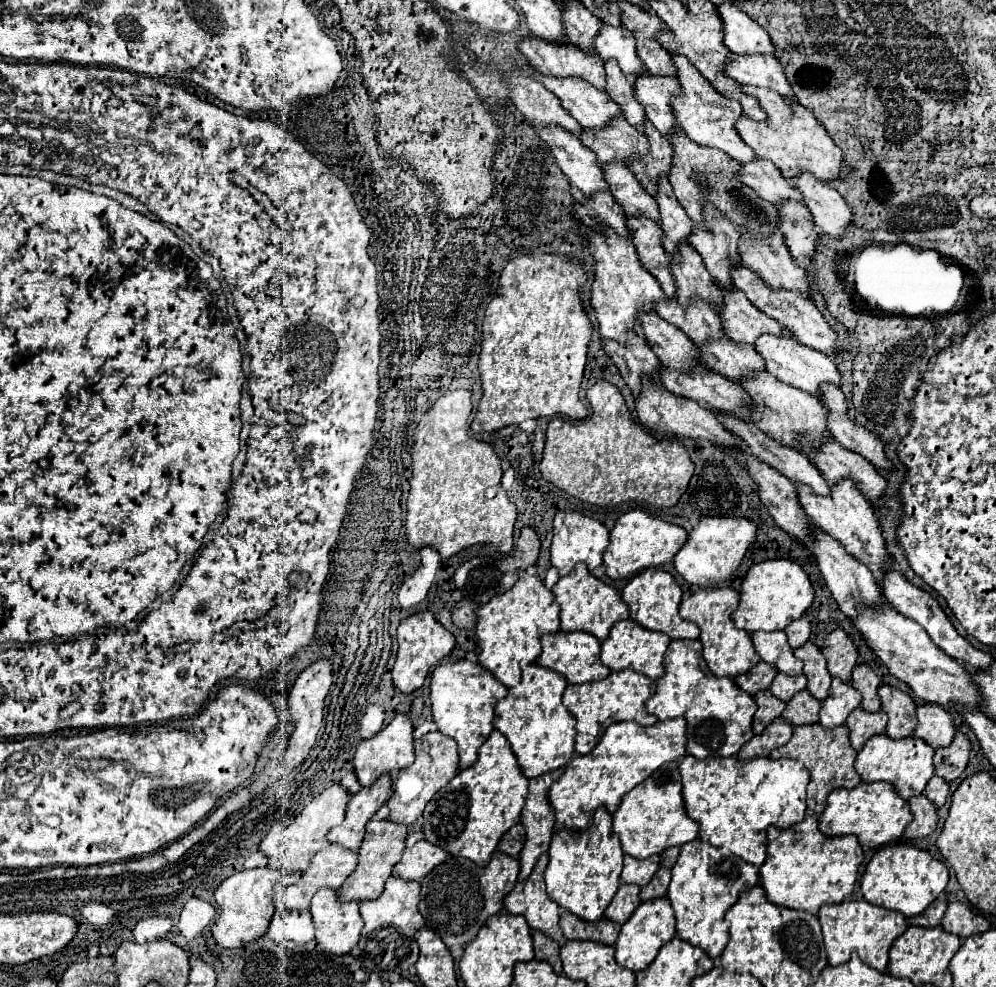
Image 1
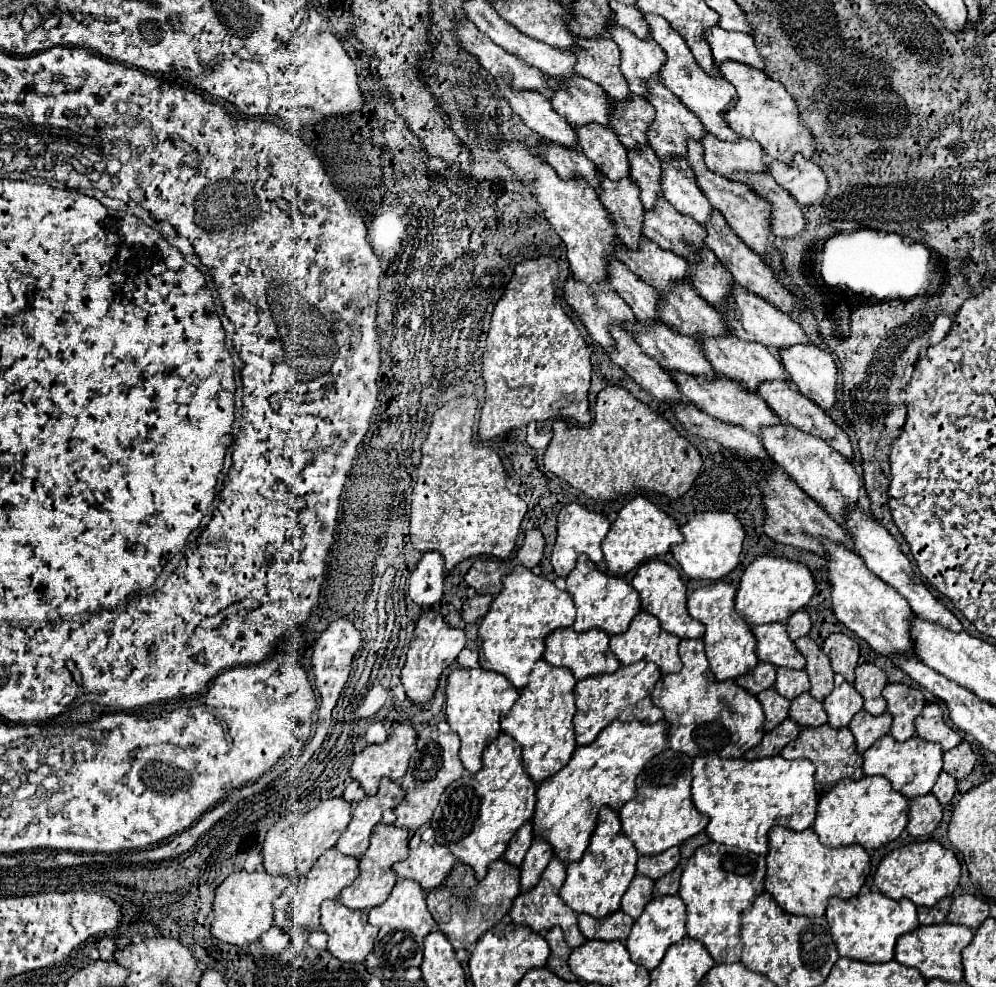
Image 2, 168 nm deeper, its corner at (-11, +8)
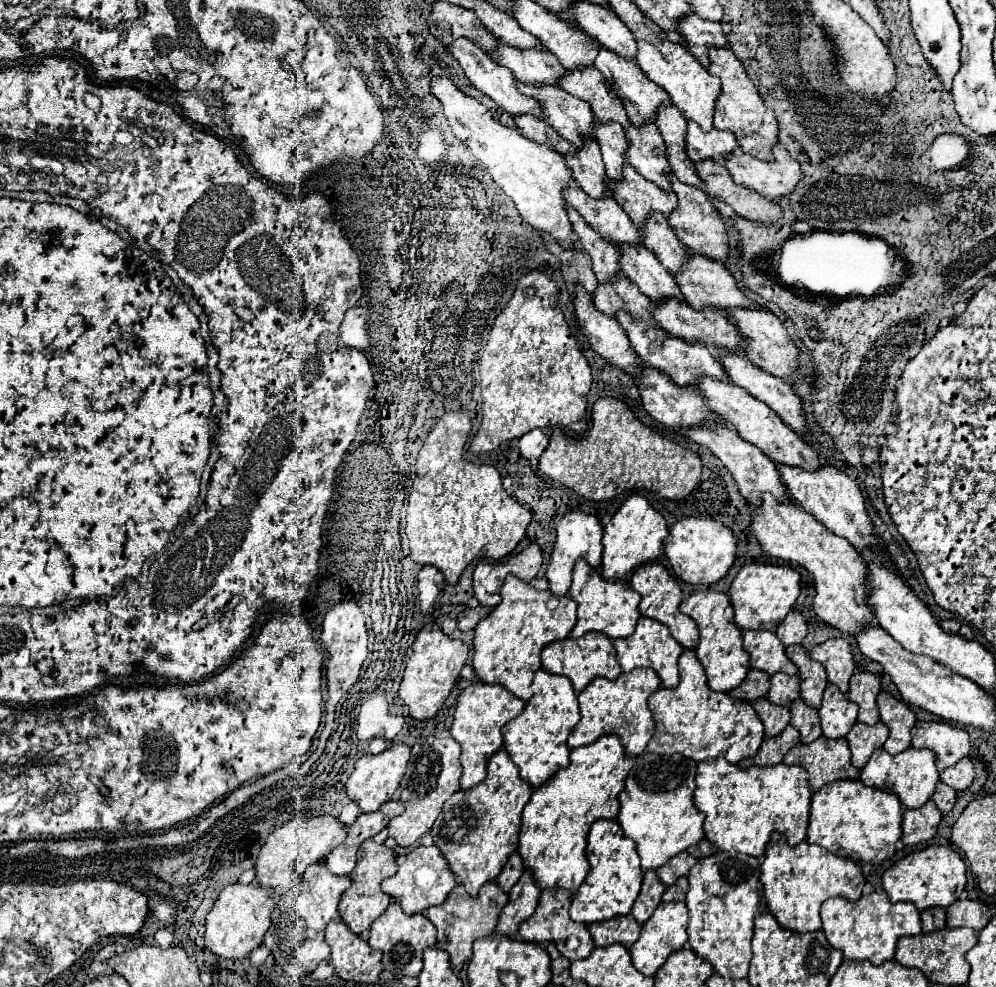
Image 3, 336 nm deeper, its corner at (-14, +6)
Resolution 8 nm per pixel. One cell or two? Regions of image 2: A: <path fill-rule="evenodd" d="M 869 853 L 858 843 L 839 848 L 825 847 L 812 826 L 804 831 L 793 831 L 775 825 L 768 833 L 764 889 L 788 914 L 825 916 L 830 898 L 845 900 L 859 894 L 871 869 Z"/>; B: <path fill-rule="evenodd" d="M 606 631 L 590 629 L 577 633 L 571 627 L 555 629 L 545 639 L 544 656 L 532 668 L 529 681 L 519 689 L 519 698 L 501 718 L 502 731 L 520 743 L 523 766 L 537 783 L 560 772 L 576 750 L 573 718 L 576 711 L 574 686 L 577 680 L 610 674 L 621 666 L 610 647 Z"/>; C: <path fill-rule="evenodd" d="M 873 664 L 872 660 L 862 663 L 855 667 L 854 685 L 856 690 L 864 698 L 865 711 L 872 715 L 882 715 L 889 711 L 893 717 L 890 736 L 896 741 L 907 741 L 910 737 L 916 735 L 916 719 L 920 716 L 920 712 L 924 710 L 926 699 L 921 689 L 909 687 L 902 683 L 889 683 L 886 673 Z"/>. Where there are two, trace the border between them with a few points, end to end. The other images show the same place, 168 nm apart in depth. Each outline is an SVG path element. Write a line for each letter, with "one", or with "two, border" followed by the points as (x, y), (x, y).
A: one
B: two, border (542, 658), (555, 666), (565, 667), (577, 679)
C: two, border (888, 682), (881, 691), (887, 710)

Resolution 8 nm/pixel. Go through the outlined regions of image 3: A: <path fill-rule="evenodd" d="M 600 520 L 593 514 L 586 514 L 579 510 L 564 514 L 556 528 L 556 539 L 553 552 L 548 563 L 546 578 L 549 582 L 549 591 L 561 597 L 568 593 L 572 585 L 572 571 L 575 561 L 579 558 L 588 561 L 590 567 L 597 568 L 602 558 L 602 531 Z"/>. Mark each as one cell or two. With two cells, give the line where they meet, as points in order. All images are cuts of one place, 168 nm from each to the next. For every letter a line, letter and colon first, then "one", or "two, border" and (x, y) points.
A: one

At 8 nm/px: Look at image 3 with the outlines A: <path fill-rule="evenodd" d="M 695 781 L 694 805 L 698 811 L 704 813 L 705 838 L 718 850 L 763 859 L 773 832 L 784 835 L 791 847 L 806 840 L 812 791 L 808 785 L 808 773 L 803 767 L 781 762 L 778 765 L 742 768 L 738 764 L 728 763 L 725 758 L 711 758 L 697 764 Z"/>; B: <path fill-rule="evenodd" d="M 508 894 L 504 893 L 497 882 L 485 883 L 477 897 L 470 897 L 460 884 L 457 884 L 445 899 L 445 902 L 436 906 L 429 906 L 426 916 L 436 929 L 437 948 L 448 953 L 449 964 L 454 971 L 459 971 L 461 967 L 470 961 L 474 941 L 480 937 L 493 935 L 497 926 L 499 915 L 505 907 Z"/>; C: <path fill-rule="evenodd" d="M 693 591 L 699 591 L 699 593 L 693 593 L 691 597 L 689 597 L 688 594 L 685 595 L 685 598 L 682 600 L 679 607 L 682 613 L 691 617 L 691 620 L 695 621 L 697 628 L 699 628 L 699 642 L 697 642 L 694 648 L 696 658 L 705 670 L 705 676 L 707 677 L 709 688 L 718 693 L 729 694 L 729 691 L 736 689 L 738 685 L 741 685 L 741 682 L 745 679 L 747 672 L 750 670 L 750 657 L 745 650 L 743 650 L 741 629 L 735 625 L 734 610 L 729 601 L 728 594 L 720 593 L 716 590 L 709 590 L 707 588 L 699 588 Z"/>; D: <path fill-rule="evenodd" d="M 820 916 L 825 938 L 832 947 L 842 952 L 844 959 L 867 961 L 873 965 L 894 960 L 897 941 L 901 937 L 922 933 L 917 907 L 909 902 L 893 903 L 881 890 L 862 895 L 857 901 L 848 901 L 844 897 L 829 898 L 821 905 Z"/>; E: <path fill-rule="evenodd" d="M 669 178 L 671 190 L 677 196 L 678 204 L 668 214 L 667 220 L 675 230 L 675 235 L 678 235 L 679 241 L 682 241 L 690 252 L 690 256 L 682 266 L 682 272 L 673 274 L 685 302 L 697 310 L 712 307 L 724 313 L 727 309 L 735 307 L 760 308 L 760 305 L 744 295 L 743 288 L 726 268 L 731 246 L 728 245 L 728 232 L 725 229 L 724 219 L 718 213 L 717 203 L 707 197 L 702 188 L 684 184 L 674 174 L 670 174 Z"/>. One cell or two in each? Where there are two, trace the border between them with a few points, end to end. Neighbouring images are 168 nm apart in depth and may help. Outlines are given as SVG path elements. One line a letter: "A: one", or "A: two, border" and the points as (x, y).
A: one
B: one
C: one
D: one
E: two, border (690, 252), (698, 252), (710, 259), (720, 260), (725, 264)

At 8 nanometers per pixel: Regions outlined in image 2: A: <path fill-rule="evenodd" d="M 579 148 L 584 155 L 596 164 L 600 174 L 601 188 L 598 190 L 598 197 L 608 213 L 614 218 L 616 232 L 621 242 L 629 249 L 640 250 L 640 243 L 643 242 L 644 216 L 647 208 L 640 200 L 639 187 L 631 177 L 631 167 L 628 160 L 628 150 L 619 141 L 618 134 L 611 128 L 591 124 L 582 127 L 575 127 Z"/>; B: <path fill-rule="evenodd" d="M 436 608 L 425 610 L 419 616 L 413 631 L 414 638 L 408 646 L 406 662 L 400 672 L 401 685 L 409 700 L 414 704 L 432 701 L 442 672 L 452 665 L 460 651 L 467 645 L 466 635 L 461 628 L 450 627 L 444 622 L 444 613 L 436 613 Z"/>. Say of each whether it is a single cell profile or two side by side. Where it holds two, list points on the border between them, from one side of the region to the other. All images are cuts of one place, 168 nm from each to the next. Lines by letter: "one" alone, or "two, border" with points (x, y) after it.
A: two, border (601, 174), (605, 174), (613, 181), (628, 178), (632, 182)
B: one

